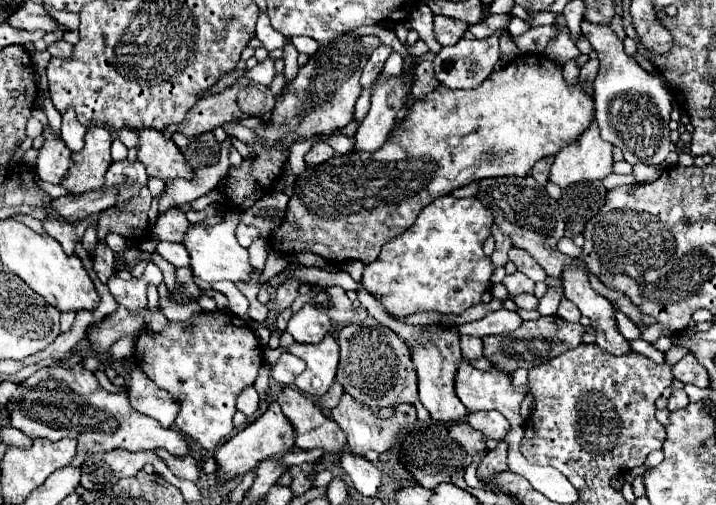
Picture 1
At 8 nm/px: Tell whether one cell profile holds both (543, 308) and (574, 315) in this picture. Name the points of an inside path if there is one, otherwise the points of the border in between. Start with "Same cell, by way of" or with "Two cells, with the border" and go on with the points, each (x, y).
Two cells, with the border (557, 315), (558, 306), (560, 306), (560, 302), (563, 298)

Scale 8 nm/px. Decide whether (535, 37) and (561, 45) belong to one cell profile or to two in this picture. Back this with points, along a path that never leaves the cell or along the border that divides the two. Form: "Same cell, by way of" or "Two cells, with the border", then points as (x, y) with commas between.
Two cells, with the border (543, 53), (546, 49), (546, 46), (548, 45), (548, 42), (556, 38), (556, 36), (559, 36), (560, 32), (562, 31), (561, 25), (555, 23)

